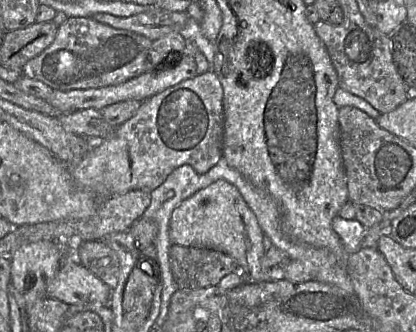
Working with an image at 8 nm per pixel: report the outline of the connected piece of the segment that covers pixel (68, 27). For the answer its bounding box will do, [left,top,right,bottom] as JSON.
[22,17,152,91]

